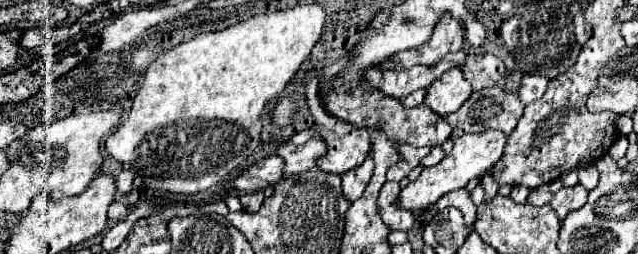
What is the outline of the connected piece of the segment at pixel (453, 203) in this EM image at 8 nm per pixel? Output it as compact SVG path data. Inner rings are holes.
M463 187L463 189L455 189L455 191L447 193L447 195L443 195L443 197L435 203L435 208L438 212L443 211L445 207L455 207L455 209L459 209L459 211L463 213L465 221L467 221L467 227L473 225L475 215L477 215L477 207L475 207L475 203L471 201L471 193L469 193L465 187Z

